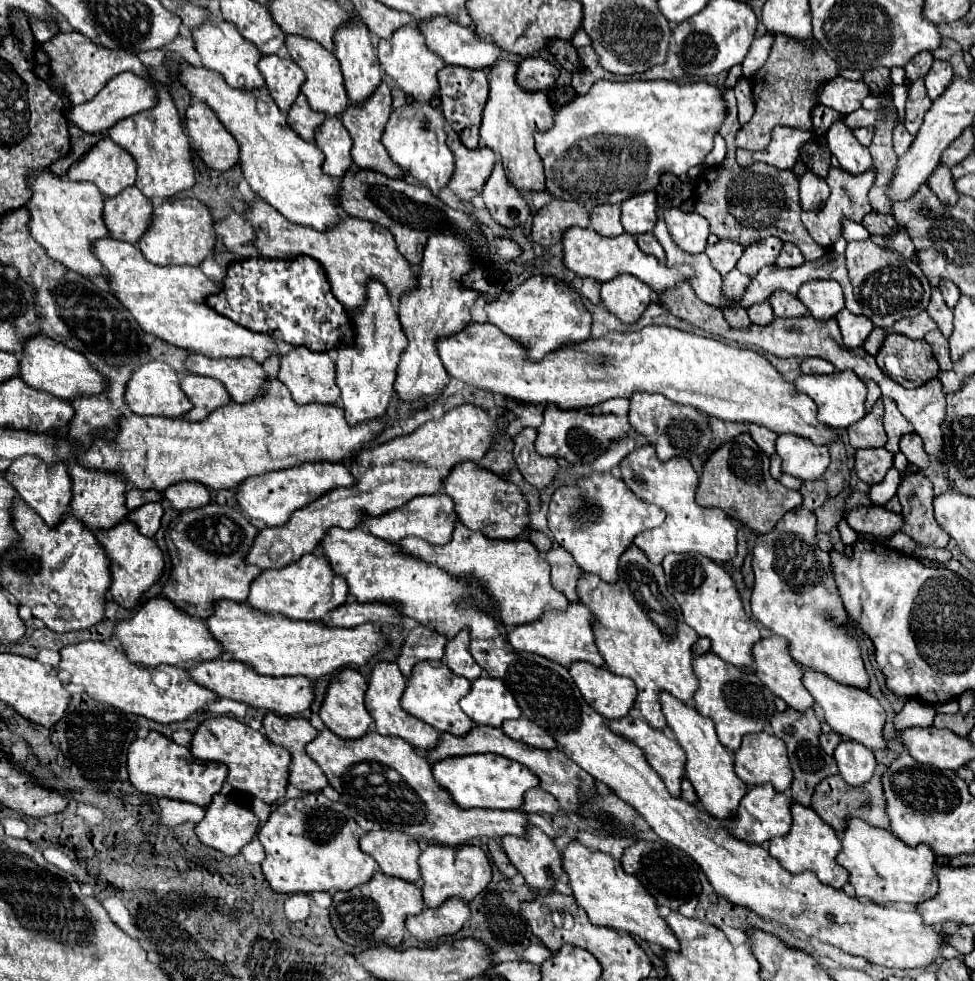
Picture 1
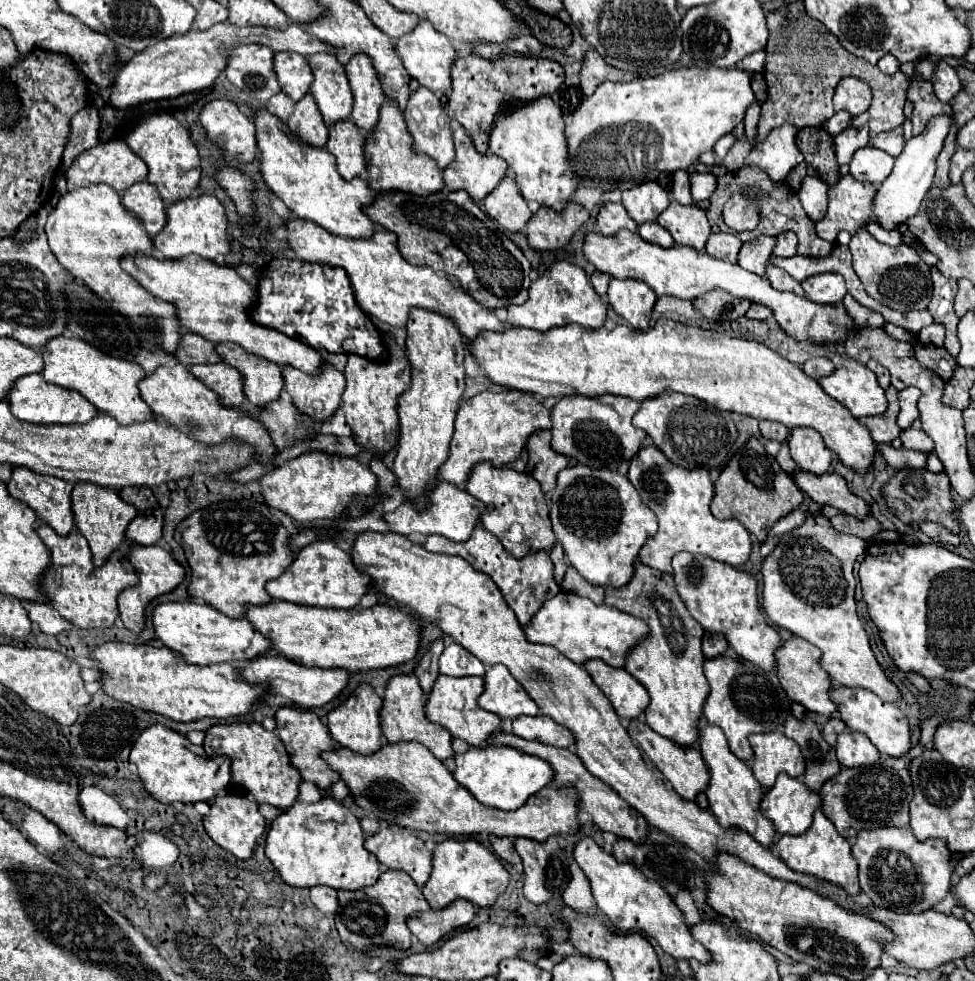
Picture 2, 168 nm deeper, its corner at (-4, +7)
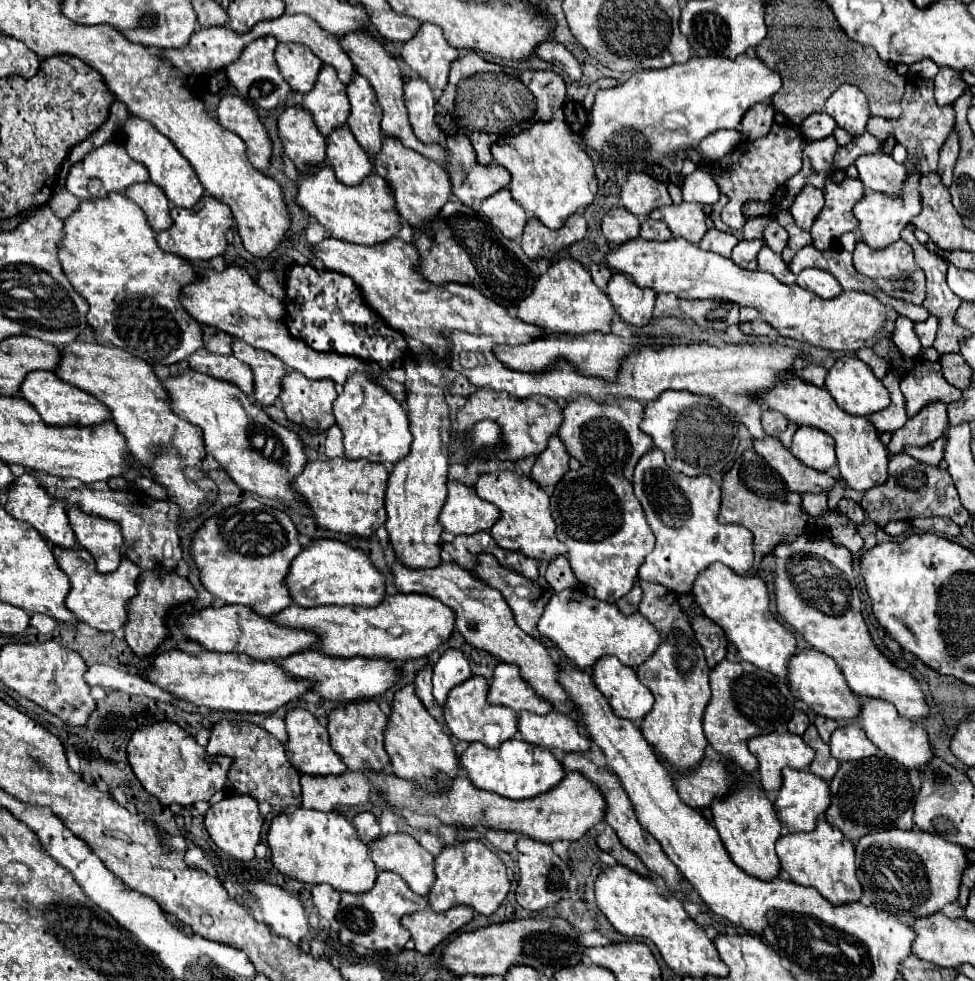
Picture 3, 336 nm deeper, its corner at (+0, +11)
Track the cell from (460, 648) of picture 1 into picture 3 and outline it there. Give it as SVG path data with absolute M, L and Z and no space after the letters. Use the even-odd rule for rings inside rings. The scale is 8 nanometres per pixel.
M448 649L440 661L434 665L434 699L438 703L438 707L442 709L446 703L446 697L450 693L452 687L464 683L466 679L470 679L470 665L468 659L464 657L462 651L458 649Z

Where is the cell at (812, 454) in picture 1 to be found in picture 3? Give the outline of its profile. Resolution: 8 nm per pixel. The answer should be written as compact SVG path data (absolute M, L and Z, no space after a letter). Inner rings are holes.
M802 425L794 433L794 441L792 441L790 451L806 467L816 469L816 471L828 471L836 463L834 439L828 433L818 431L816 427Z

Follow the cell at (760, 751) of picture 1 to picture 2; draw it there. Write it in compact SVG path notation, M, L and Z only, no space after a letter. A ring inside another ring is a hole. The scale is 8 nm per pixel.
M754 733L748 739L754 751L750 769L766 789L774 785L778 773L788 773L790 777L800 777L804 773L802 753L784 733Z

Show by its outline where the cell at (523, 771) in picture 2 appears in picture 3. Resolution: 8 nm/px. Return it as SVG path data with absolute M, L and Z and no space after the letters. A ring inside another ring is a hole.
M518 737L504 741L498 749L490 749L482 743L472 743L462 753L460 761L462 761L462 767L468 771L470 781L476 787L482 787L486 791L498 793L508 799L528 799L528 797L546 793L552 787L556 787L566 775L562 763L550 751L542 747L534 747L532 743L526 743L524 739L518 739Z

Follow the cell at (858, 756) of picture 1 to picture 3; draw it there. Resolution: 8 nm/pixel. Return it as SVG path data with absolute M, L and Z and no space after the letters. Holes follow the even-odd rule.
M856 721L850 723L850 725L838 727L832 733L830 749L832 749L832 755L838 761L858 761L858 759L866 759L866 757L872 757L878 751L874 747L874 743L866 737L864 729Z

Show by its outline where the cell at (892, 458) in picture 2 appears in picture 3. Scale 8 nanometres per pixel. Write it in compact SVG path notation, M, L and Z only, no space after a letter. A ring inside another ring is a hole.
M942 435L940 439L936 439L934 443L926 445L926 447L906 447L906 453L912 455L914 459L922 461L922 463L930 463L930 465L938 465L944 457L944 447L946 447L946 435Z

